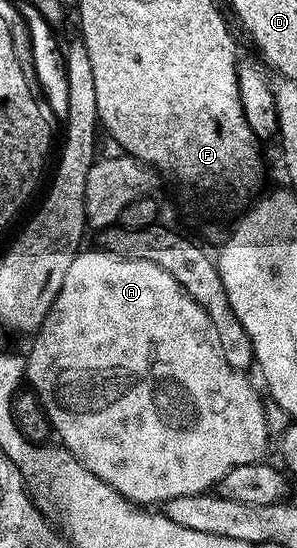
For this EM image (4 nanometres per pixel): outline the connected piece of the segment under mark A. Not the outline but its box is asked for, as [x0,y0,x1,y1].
[25,248,269,504]

